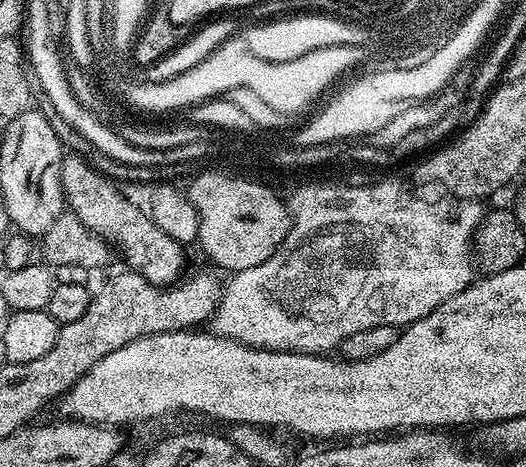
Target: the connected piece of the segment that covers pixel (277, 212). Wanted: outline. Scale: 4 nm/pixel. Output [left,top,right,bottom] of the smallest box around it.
[186,173,292,273]

